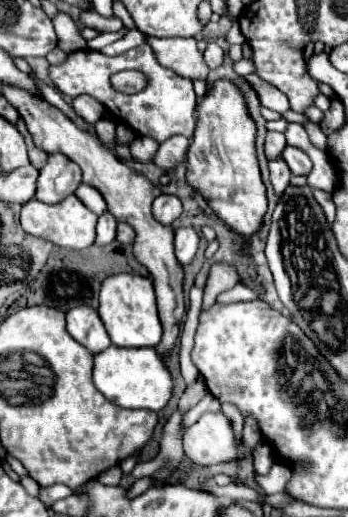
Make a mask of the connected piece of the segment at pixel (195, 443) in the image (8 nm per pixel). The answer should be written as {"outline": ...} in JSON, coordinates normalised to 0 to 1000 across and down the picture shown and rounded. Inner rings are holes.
{"outline":[[[586,799],[563,822],[529,838],[529,876],[569,899],[621,899],[695,888],[695,857],[678,853],[661,810],[626,799]]]}

